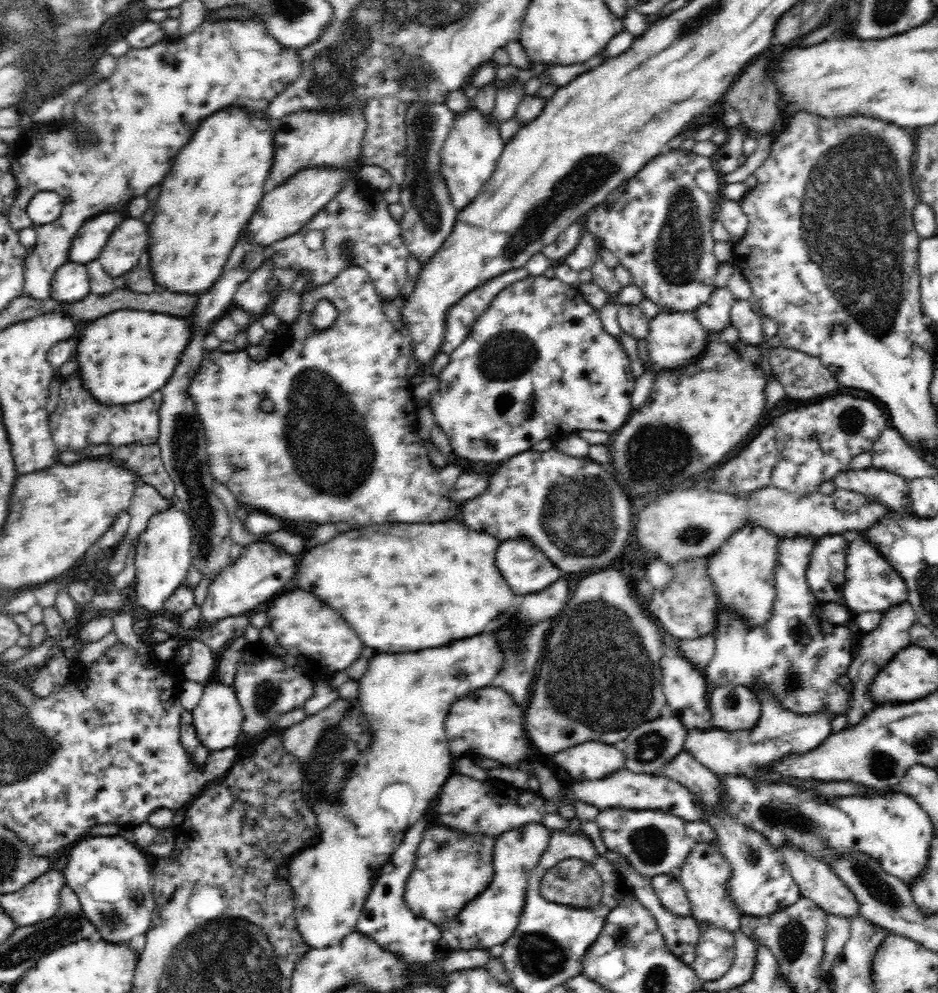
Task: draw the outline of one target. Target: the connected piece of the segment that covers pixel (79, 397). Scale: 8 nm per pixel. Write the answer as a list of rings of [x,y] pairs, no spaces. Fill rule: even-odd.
[[[76,371],[59,386],[58,405],[48,418],[51,436],[60,451],[82,451],[90,444],[121,447],[127,447],[132,442],[152,444],[160,434],[159,408],[162,401],[162,393],[158,390],[134,404],[102,406],[82,388],[81,378]]]

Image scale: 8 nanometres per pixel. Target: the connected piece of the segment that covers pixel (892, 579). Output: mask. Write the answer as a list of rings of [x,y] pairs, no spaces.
[[[859,535],[849,538],[846,553],[846,577],[843,582],[842,600],[844,605],[854,616],[864,612],[880,612],[884,614],[886,608],[907,601],[907,586],[902,577],[886,563],[878,549]]]

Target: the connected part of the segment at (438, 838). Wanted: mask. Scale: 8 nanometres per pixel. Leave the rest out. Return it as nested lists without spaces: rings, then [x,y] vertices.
[[[439,824],[432,826],[432,832],[422,834],[412,874],[403,890],[403,901],[414,917],[430,920],[436,927],[442,927],[451,924],[464,906],[482,894],[492,882],[495,839],[483,834],[466,836]]]

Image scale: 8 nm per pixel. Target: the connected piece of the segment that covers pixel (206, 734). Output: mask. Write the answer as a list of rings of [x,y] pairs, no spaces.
[[[212,679],[206,682],[200,704],[192,712],[196,733],[202,744],[210,751],[233,747],[240,738],[241,724],[245,714],[237,699],[234,687]]]

